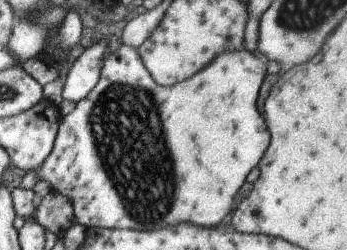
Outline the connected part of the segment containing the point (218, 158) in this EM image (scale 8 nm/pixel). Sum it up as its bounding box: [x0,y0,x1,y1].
[19,43,269,231]

